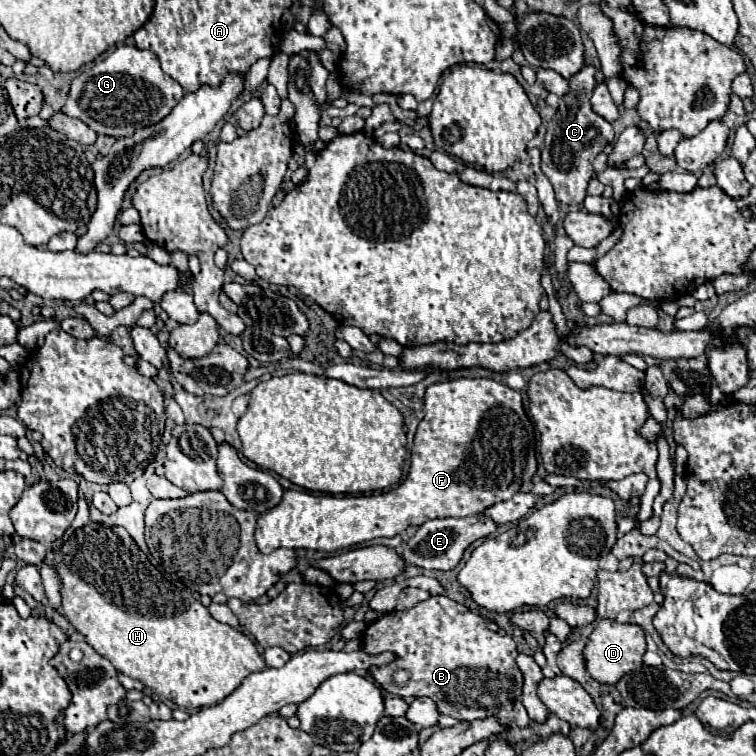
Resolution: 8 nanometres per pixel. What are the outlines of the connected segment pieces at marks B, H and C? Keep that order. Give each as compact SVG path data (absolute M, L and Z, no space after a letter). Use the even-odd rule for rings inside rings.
M435 596L429 598L415 608L403 610L403 612L389 612L377 618L367 626L367 630L361 636L363 650L367 654L381 654L385 650L395 652L397 660L393 660L385 668L371 668L369 676L379 682L387 692L409 698L409 696L427 696L431 698L439 714L453 716L457 720L473 722L477 718L489 718L495 716L501 710L511 710L513 704L521 698L521 686L523 686L523 674L517 668L517 646L511 636L501 636L487 628L487 622L469 610L463 604L457 604L455 600L449 600L447 596ZM483 668L489 672L495 672L499 676L507 678L483 678Z
M89 522L87 526L79 528L63 546L61 550L55 554L55 566L59 570L59 576L61 576L61 598L63 598L63 604L59 608L59 612L69 620L69 624L85 638L85 642L97 652L101 654L103 658L107 658L115 668L117 672L123 672L135 680L141 680L149 690L153 690L159 698L163 700L171 700L175 702L177 706L181 708L203 708L203 706L213 706L213 704L219 704L223 698L227 698L235 688L239 688L239 684L251 674L251 672L259 672L265 668L265 662L263 658L259 656L255 644L249 640L249 636L245 636L243 632L227 626L227 624L221 624L217 622L209 610L199 602L195 600L187 590L173 590L173 596L171 596L171 584L161 576L161 572L147 560L147 556L143 552L139 552L139 546L135 544L135 540L131 540L129 532L125 528L119 528L119 526L103 526L103 524L97 524L97 522Z
M585 66L581 72L577 72L571 78L571 94L563 96L561 100L565 102L567 110L557 110L557 116L549 122L547 136L545 136L545 148L543 148L543 162L541 170L549 178L549 182L555 188L555 198L563 204L577 206L586 197L586 191L593 172L592 162L603 148L613 142L615 132L611 124L595 114L591 110L589 98L593 88L597 86L595 82L595 68Z

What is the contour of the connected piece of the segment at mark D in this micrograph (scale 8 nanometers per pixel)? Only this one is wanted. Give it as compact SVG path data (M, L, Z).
M601 620L595 630L591 632L585 648L583 648L583 660L587 672L599 682L599 684L617 684L627 672L633 672L637 666L641 666L645 654L645 632L637 624L619 624L615 620Z

